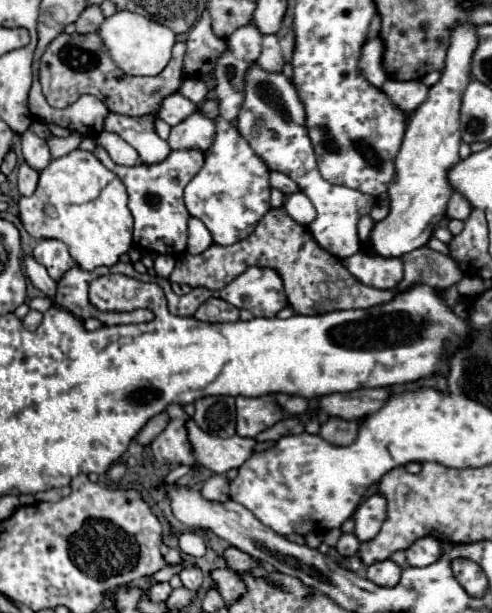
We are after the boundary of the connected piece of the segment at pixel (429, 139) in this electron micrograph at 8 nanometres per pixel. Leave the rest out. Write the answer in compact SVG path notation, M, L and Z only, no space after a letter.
M458 23L450 35L450 47L440 81L430 87L426 101L408 119L402 149L396 157L396 175L388 189L390 213L372 229L372 251L378 255L402 257L404 253L426 245L434 227L446 215L446 205L454 191L448 181L448 171L460 161L460 105L462 93L472 81L470 65L476 47L476 25Z

